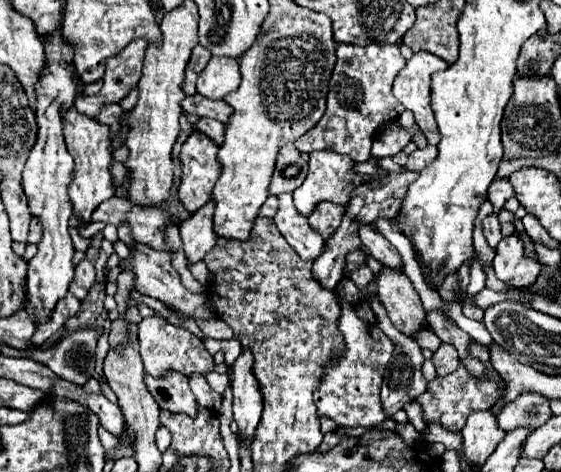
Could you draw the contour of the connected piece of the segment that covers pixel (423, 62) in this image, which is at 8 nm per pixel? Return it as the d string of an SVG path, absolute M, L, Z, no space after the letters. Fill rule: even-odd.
M414 53L412 59L408 59L406 69L402 69L402 75L398 75L394 81L394 97L414 113L414 119L430 145L438 145L440 141L440 133L430 107L430 83L432 75L436 71L444 71L446 67L448 63L440 57L430 53Z

